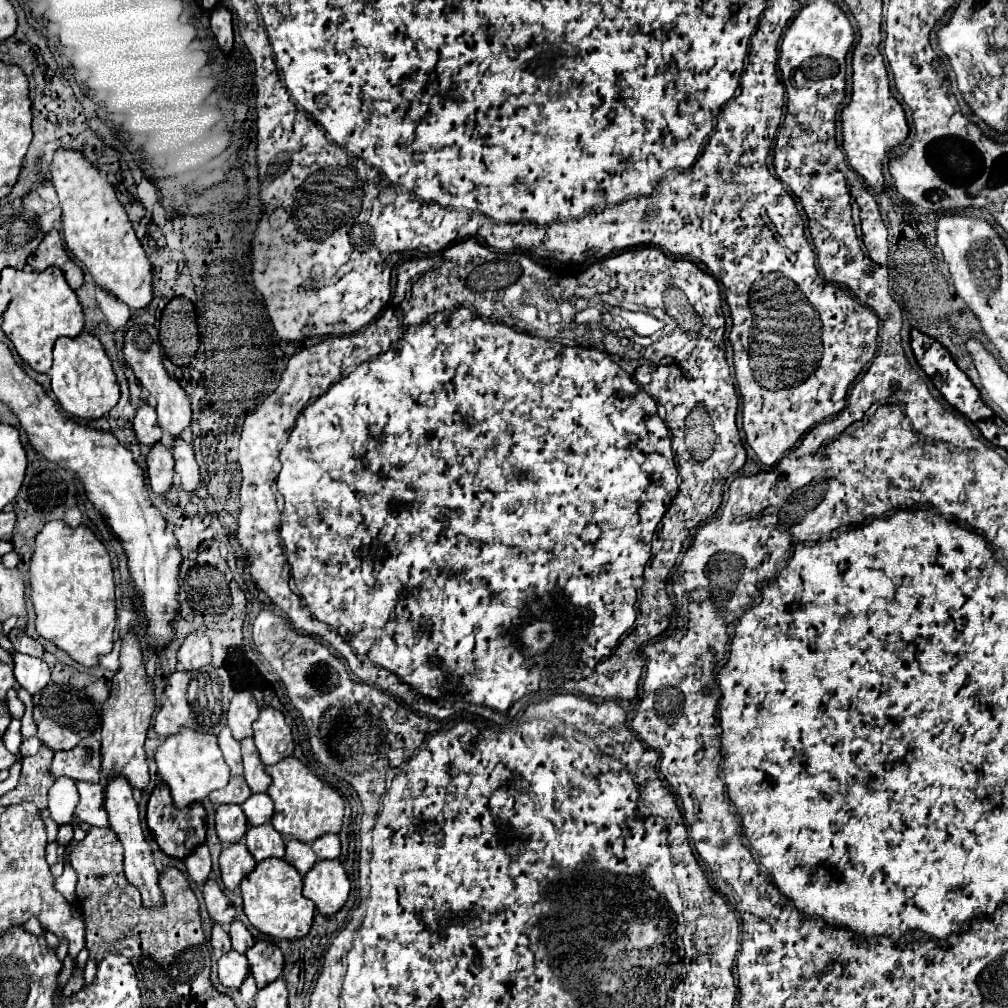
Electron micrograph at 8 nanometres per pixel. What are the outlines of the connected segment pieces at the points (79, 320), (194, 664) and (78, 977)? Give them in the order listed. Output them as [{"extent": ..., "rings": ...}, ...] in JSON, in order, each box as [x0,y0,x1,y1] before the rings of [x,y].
[{"extent":[4,266,84,372],"rings":[[[50,266],[44,272],[16,270],[12,300],[4,312],[4,334],[12,340],[16,352],[36,372],[48,372],[52,366],[52,346],[60,336],[78,336],[84,328],[82,306],[74,290],[66,284],[60,268]]]},{"extent":[178,634,212,670],"rings":[[[190,634],[182,642],[178,650],[178,662],[184,666],[184,670],[200,670],[212,662],[210,654],[210,642],[202,634]]]},{"extent":[62,972,84,996],"rings":[[[72,972],[72,978],[68,980],[68,984],[62,988],[62,996],[72,996],[72,994],[76,994],[80,988],[84,986],[84,978],[82,978],[82,974],[80,972]]]}]

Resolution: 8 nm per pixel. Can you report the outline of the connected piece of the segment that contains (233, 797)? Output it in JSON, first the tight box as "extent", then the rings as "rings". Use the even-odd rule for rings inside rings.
{"extent":[210,776,250,806],"rings":[[[232,776],[228,786],[224,786],[222,790],[214,790],[210,794],[210,800],[218,806],[218,804],[242,804],[248,796],[250,796],[250,788],[244,782],[242,776]]]}

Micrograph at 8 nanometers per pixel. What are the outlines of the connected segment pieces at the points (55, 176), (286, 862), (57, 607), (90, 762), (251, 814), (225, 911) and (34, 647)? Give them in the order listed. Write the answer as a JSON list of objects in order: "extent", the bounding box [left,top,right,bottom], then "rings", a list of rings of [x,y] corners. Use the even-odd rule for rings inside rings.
[{"extent":[50,148,152,310],"rings":[[[58,148],[50,162],[50,182],[56,188],[62,208],[62,236],[68,250],[86,266],[98,286],[126,302],[130,310],[140,310],[152,300],[152,266],[144,246],[136,238],[124,206],[118,202],[114,186],[100,170],[80,156],[80,152]]]},{"extent":[240,840,318,940],"rings":[[[290,840],[290,842],[286,842],[284,860],[282,858],[262,860],[240,882],[244,912],[256,930],[260,930],[268,936],[274,936],[278,940],[294,940],[294,938],[302,938],[308,934],[308,930],[312,926],[312,918],[314,918],[314,902],[302,896],[302,876],[300,874],[306,874],[316,860],[318,860],[318,856],[312,852],[312,848],[308,844]]]},{"extent":[30,520,116,666],"rings":[[[52,520],[44,524],[42,532],[36,536],[36,548],[30,558],[30,600],[36,612],[38,634],[54,642],[60,650],[68,652],[72,660],[80,662],[82,666],[96,666],[98,656],[112,650],[112,634],[116,624],[112,564],[108,550],[88,526],[70,528],[62,520]]]},{"extent":[50,736,100,782],"rings":[[[88,736],[76,748],[56,752],[50,772],[56,778],[68,776],[72,780],[98,782],[100,780],[100,740]]]},{"extent":[242,794,274,826],"rings":[[[252,794],[242,804],[242,810],[244,810],[250,826],[260,826],[260,824],[266,824],[272,818],[274,804],[272,804],[268,794]]]},{"extent":[202,878,236,926],"rings":[[[208,878],[204,882],[202,894],[204,894],[204,902],[206,902],[210,918],[220,926],[228,926],[234,920],[236,910],[234,910],[234,904],[228,900],[228,896],[222,892],[222,888],[218,886],[218,882],[214,878]]]},{"extent":[8,628,44,656],"rings":[[[12,628],[10,630],[10,636],[8,636],[14,644],[14,650],[16,652],[22,652],[22,654],[30,654],[30,656],[42,656],[44,654],[44,648],[38,640],[34,640],[32,636],[28,636],[24,630],[20,628]]]}]

